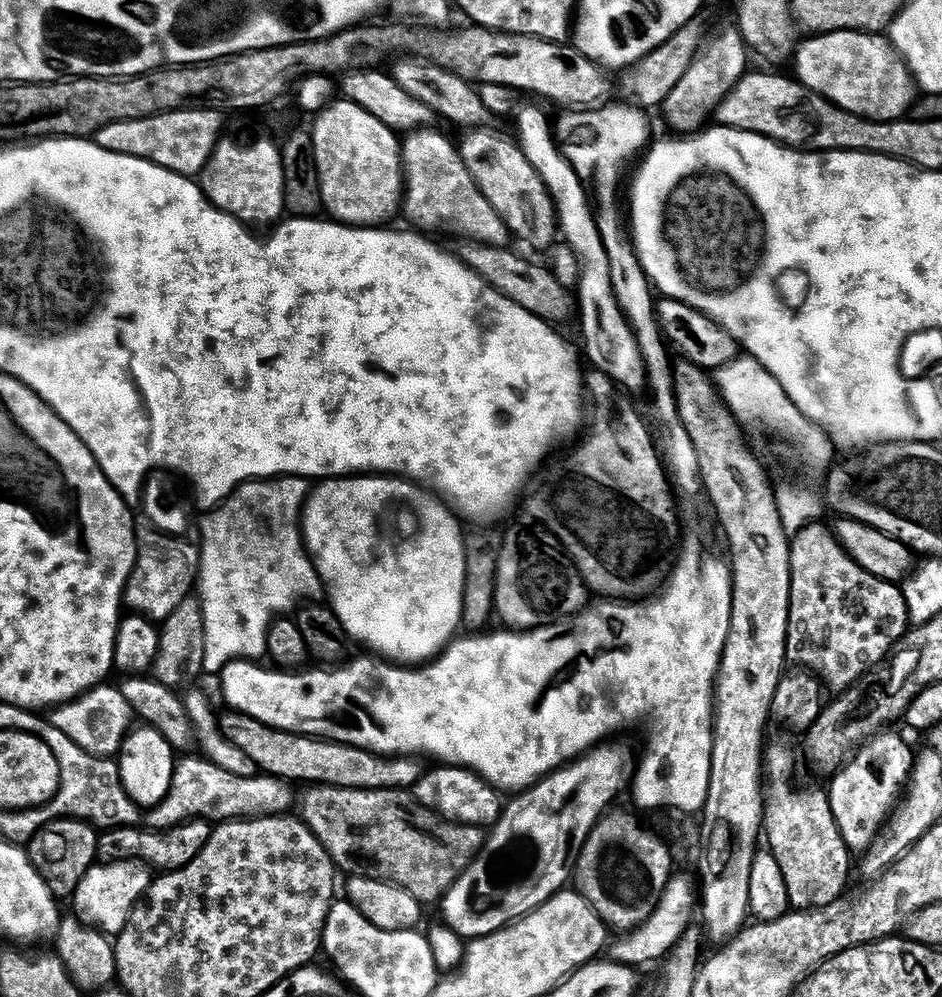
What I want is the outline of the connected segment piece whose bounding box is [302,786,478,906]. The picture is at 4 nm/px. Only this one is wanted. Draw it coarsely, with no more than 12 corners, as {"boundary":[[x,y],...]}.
{"boundary":[[312,786],[333,865],[439,901],[478,844],[411,824],[395,791]]}

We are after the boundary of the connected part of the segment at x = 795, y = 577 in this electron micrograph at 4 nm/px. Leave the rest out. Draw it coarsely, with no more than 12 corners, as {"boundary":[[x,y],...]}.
{"boundary":[[829,525],[788,550],[787,663],[839,694],[910,628]]}

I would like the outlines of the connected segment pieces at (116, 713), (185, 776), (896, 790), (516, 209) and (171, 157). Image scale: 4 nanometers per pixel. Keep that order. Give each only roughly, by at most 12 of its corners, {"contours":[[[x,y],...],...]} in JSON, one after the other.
{"contours":[[[119,687],[57,707],[50,722],[90,756],[115,757],[135,712]],[[184,760],[147,827],[282,816],[293,785]],[[880,734],[831,777],[828,806],[849,853],[885,831],[914,755]],[[472,130],[470,178],[528,248],[558,240],[556,203],[526,157]],[[182,108],[111,124],[107,152],[199,177],[225,117]]]}

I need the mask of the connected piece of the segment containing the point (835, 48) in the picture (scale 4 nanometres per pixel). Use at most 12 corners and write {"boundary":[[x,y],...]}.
{"boundary":[[887,35],[805,39],[795,79],[863,120],[918,99]]}

